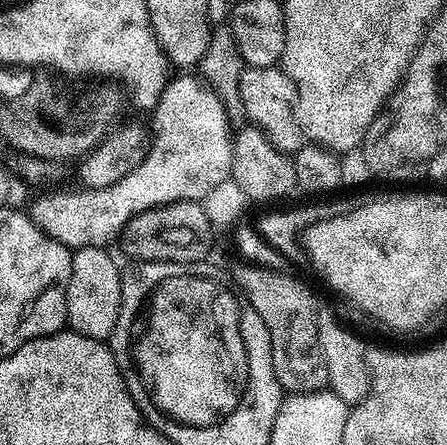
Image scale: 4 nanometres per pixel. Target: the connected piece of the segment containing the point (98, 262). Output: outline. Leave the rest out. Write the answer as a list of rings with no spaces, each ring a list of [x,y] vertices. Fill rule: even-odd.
[[[86,245],[83,249],[74,250],[67,288],[67,325],[70,332],[101,342],[106,342],[117,327],[123,286],[121,268],[107,252],[106,248],[98,245]]]

